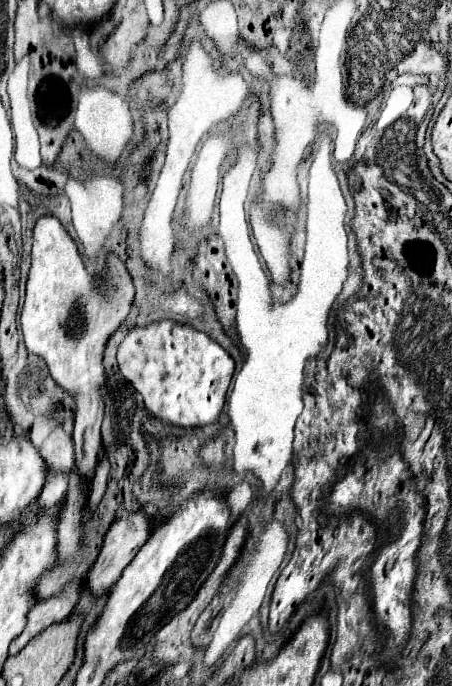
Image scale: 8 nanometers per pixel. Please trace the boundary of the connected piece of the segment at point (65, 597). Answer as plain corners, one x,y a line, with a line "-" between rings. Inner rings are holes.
77,580
73,584
67,586
67,590
63,590
61,596
53,596
53,598
45,598
45,600
37,600
29,612
27,612
27,626
25,630
11,642
9,646
9,654
15,656
23,650
23,646
39,636
45,628
49,628
51,624
63,622
65,618
71,616
77,600
79,600
79,592
81,588
77,586

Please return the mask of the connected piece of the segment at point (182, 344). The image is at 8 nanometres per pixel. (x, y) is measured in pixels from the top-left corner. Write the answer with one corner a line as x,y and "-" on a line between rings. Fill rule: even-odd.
175,320
133,328
119,346
119,368
125,380
143,396
149,412
175,426
197,428
215,422
223,410
235,360
207,334

